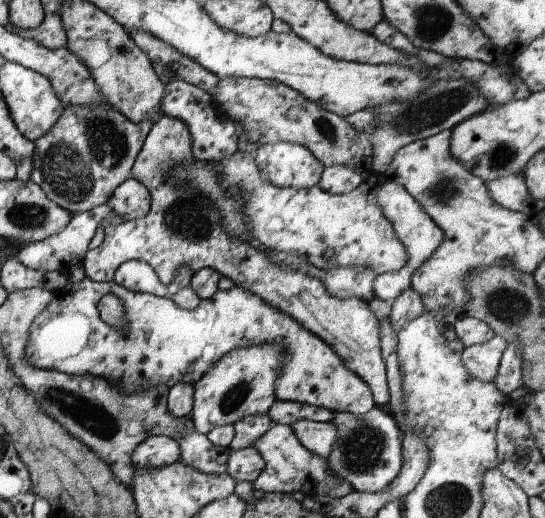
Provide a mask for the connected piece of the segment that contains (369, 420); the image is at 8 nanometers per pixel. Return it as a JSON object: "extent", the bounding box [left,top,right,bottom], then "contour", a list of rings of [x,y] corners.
{"extent":[328,404,403,491],"contour":[[[377,404],[363,414],[341,411],[336,413],[333,420],[338,430],[333,448],[328,456],[328,464],[337,477],[349,481],[355,491],[382,491],[399,474],[403,466],[402,437],[403,432],[392,413],[385,412]]]}

